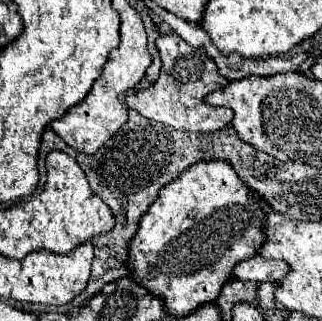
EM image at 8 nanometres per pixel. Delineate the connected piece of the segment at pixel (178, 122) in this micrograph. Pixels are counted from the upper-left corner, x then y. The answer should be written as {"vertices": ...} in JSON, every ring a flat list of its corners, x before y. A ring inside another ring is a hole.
{"vertices":[[167,33,157,39,157,51,161,55,161,75,159,79,147,87,145,91,137,91,125,99,129,109,135,109,143,117,169,125,179,131,189,131,189,133,215,133,225,129,231,119,233,111,225,107,211,107,203,101,205,95,223,89,229,81,219,75,217,65,213,59,205,55,203,49,193,49,187,45,177,33]]}

